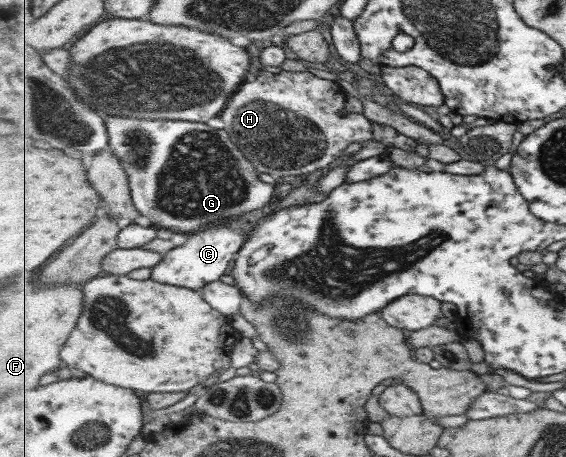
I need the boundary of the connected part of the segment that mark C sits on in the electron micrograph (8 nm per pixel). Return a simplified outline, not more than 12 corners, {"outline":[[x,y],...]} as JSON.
{"outline":[[230,222],[188,235],[150,278],[200,291],[250,238]]}

